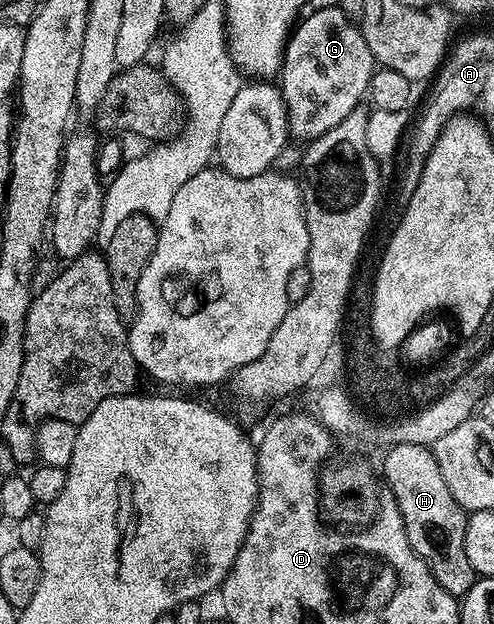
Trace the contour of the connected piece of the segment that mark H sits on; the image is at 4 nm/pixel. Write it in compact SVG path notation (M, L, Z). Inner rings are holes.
M396 445L385 452L380 475L388 486L404 517L404 533L408 533L408 545L428 565L432 577L448 593L464 596L472 589L476 574L465 553L465 527L468 512L461 507L448 490L448 484L436 465L436 457L430 447L420 445Z

